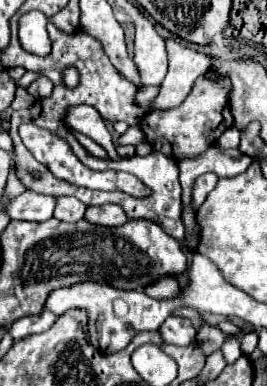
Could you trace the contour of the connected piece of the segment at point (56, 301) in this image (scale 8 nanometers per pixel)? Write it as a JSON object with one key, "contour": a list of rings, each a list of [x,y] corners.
{"contour":[[[81,281],[73,285],[59,287],[49,293],[45,309],[61,315],[67,309],[81,307],[89,313],[89,339],[91,343],[103,351],[103,353],[115,353],[123,349],[133,331],[143,331],[143,329],[159,329],[161,323],[175,313],[175,309],[181,309],[181,291],[175,299],[153,299],[145,295],[143,291],[133,291],[133,289],[115,289],[111,285],[101,285],[101,283],[91,283],[91,281]]]}

